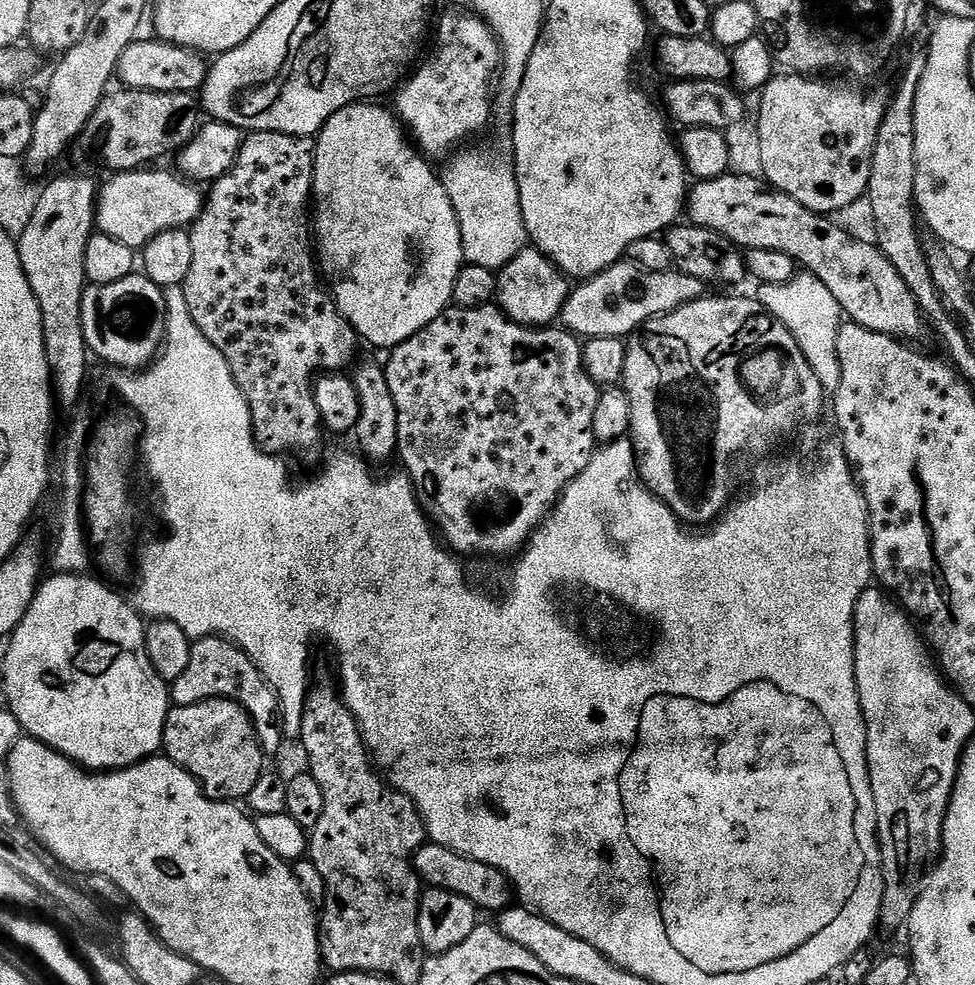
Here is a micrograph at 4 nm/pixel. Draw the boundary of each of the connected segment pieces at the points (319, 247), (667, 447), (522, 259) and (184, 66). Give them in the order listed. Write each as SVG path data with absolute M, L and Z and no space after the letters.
M376 102L347 104L338 114L325 122L315 137L316 157L312 175L312 199L314 205L314 252L318 257L318 268L323 279L332 283L330 295L336 302L336 309L356 331L357 337L376 348L391 350L406 342L414 334L421 332L434 318L438 318L453 303L456 294L456 279L466 261L462 250L462 230L458 226L458 214L454 214L454 202L446 194L446 186L431 163L418 151L415 143L406 135L406 129L391 111L388 112Z
M706 294L700 300L690 302L678 310L668 312L665 316L655 316L647 320L641 328L637 328L626 340L626 370L622 387L630 398L630 418L632 419L632 431L630 439L632 448L636 451L636 466L644 485L659 498L665 506L680 519L685 526L700 526L696 524L711 525L720 519L722 513L734 499L732 483L736 480L736 459L748 452L764 452L772 448L784 432L792 432L799 424L808 424L816 420L824 412L824 396L826 389L814 374L810 362L802 354L798 342L790 334L790 330L778 316L772 315L759 299L748 296L712 296Z
M525 246L505 268L499 269L495 299L498 307L515 324L525 324L527 328L546 328L561 319L569 291L569 277L537 248Z
M137 38L122 54L116 67L116 76L125 89L137 88L140 92L190 92L199 93L208 76L209 61L192 48L183 48L177 44L167 44L159 38L144 40Z

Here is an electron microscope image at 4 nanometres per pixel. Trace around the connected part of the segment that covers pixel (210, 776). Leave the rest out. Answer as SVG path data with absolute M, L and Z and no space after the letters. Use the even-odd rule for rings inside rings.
M203 700L190 706L176 706L169 711L164 727L163 755L182 766L194 777L211 800L240 802L250 794L254 782L266 771L266 753L260 748L252 719L241 704L232 700Z

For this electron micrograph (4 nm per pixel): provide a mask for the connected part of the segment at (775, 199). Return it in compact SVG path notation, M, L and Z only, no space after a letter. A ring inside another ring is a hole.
M729 174L693 183L686 201L686 216L689 216L687 219L693 225L716 231L741 250L782 250L782 254L790 254L790 258L794 258L805 273L819 278L822 286L826 286L826 290L838 298L841 313L851 323L860 324L871 332L895 336L905 342L916 342L924 330L926 332L926 319L914 294L891 264L890 258L876 244L867 244L851 237L839 227L835 219L811 212L802 206L802 202L790 198L785 192L779 192L763 179Z

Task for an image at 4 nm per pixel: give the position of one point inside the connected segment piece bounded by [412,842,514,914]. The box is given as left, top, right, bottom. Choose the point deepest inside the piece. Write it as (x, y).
(437, 866)

